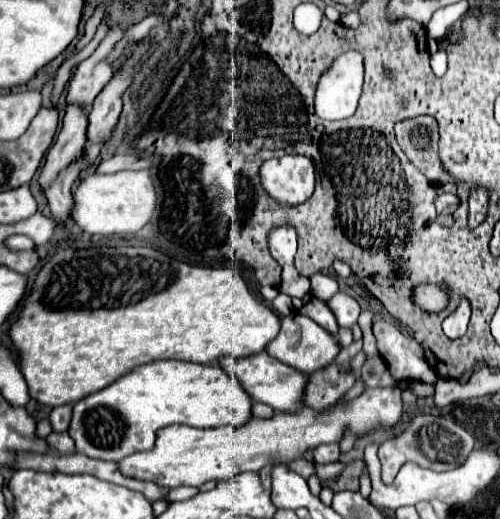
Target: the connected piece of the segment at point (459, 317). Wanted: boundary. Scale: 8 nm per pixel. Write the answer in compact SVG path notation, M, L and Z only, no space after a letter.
M462 298L458 308L444 318L442 330L448 338L460 338L460 336L466 334L468 320L470 320L470 302L466 298Z

